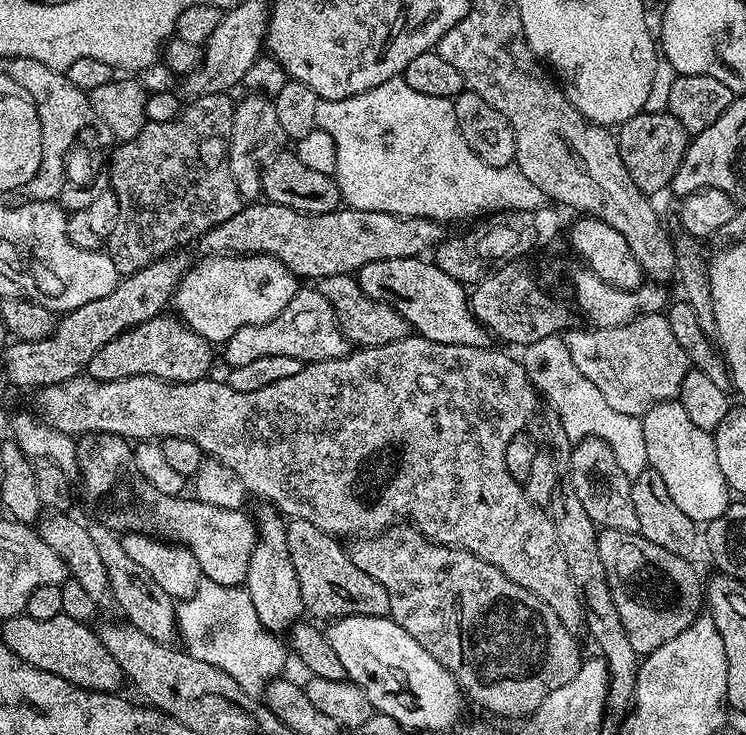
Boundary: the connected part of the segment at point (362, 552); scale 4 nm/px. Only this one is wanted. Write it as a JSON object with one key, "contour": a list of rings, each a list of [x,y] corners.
{"contour":[[[393,526],[388,531],[380,533],[379,536],[360,538],[353,544],[356,545],[350,548],[350,555],[354,566],[358,566],[358,570],[362,570],[362,574],[370,574],[370,578],[374,578],[374,582],[378,582],[378,586],[382,586],[382,590],[386,590],[386,594],[390,598],[390,619],[398,626],[402,626],[402,630],[406,630],[406,634],[410,634],[410,638],[414,638],[418,642],[418,646],[422,646],[422,650],[426,650],[426,654],[430,654],[446,670],[450,670],[450,674],[458,682],[460,691],[471,703],[473,700],[478,707],[485,708],[486,711],[493,712],[496,716],[528,718],[540,705],[542,698],[546,698],[546,694],[558,690],[558,686],[566,686],[566,682],[570,682],[570,678],[574,678],[574,674],[578,674],[582,655],[580,656],[580,648],[576,645],[577,637],[574,633],[566,626],[562,626],[558,614],[554,614],[554,610],[550,610],[550,606],[546,606],[546,602],[542,602],[542,598],[538,598],[538,594],[530,594],[530,590],[518,586],[513,580],[508,580],[500,570],[490,566],[482,558],[461,548],[447,548],[444,544],[433,544],[411,526]]]}

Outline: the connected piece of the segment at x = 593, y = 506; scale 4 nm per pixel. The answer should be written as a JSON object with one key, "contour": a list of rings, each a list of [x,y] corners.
{"contour":[[[586,437],[573,443],[572,454],[570,478],[586,514],[590,514],[592,521],[601,529],[639,533],[638,514],[634,514],[634,498],[630,498],[632,481],[618,466],[614,450],[598,437]]]}

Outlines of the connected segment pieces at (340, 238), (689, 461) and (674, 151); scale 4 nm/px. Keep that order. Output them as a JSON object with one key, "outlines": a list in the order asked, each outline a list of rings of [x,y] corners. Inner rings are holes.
{"outlines":[[[[252,202],[241,207],[234,218],[226,218],[201,236],[198,247],[204,254],[263,254],[282,261],[298,278],[315,282],[324,276],[359,273],[366,262],[386,258],[423,257],[424,251],[445,239],[445,225],[439,220],[395,216],[374,210],[341,206],[335,212],[312,215],[289,206]]],[[[679,399],[655,405],[643,415],[642,421],[648,467],[662,474],[666,490],[670,490],[670,498],[674,498],[674,503],[686,513],[686,518],[697,522],[711,522],[719,518],[730,503],[730,489],[718,466],[713,433],[702,430],[702,426],[694,426]]],[[[667,110],[652,111],[640,112],[618,128],[622,162],[630,172],[630,178],[634,178],[638,190],[649,194],[660,192],[663,188],[665,191],[671,185],[690,143],[690,134],[678,118],[671,116]]]]}

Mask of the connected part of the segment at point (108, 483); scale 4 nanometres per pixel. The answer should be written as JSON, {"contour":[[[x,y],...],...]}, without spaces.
{"contour":[[[85,435],[76,445],[76,463],[78,477],[80,476],[78,492],[79,495],[80,492],[84,495],[89,510],[96,515],[93,516],[95,523],[113,528],[117,534],[140,532],[144,536],[155,536],[173,544],[182,544],[190,550],[190,554],[194,554],[194,558],[198,558],[198,566],[204,578],[213,579],[214,582],[220,583],[224,587],[243,585],[250,566],[252,551],[256,549],[258,535],[257,521],[253,517],[251,520],[246,514],[247,511],[239,508],[222,510],[218,506],[204,504],[195,498],[184,500],[183,495],[167,496],[162,494],[157,488],[147,484],[143,478],[137,478],[134,475],[134,448],[122,436]]]}

